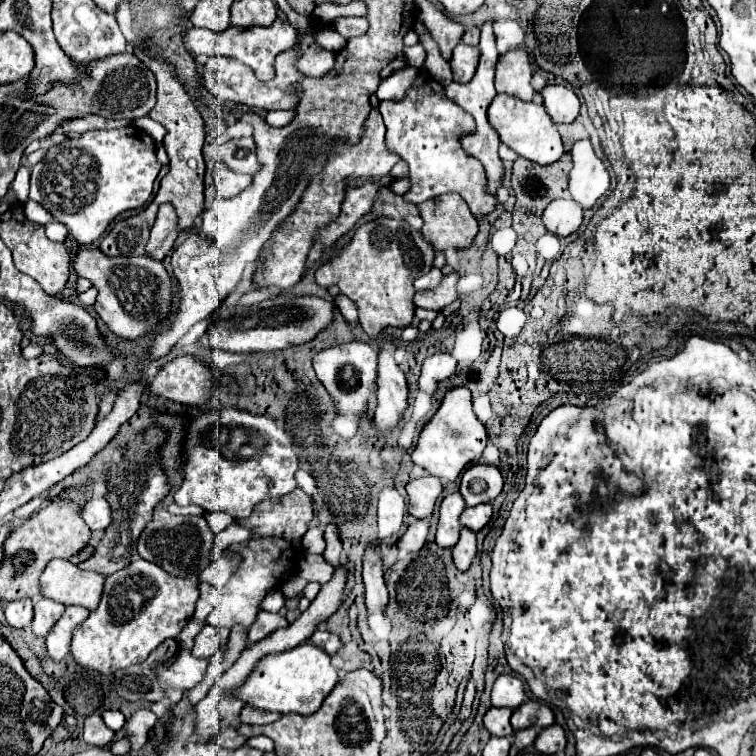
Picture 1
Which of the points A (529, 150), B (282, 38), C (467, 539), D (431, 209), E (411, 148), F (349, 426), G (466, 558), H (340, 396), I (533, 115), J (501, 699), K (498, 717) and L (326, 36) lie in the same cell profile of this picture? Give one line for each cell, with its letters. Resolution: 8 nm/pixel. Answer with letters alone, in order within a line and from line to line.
A I
B
C G
D
E
F H
J
K
L

